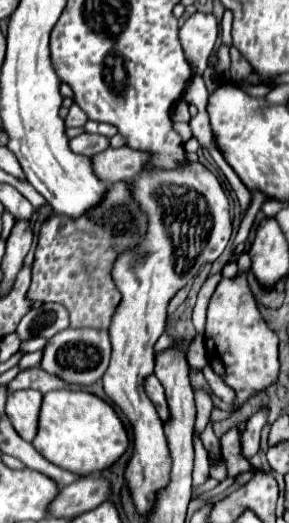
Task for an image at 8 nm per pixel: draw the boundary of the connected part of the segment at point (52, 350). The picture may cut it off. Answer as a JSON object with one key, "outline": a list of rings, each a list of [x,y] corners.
{"outline":[[[66,328],[58,332],[52,340],[48,340],[44,348],[44,358],[40,362],[40,368],[44,368],[50,374],[60,376],[62,380],[68,380],[68,384],[88,386],[102,378],[102,374],[108,368],[110,362],[110,334],[108,330],[100,328]]]}

